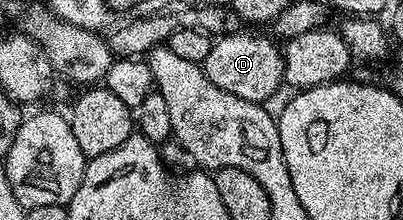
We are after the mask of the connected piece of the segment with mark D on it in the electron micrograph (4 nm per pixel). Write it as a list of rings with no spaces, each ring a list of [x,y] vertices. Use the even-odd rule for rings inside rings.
[[[244,33],[217,37],[210,48],[210,56],[206,56],[202,64],[202,69],[210,84],[218,84],[222,92],[234,92],[234,96],[242,96],[242,100],[264,104],[267,103],[267,98],[275,96],[279,86],[285,85],[284,56],[281,47],[275,46],[270,39],[263,38],[260,35],[263,33]]]

